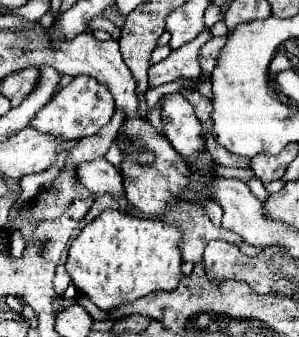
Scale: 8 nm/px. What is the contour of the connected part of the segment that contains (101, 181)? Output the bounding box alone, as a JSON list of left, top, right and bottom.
[77,158,125,198]

